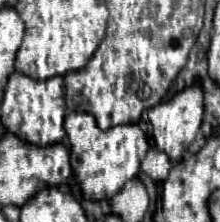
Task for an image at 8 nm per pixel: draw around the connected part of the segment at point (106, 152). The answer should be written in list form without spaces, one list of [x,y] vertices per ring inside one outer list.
[[[69,112],[65,116],[65,130],[71,140],[71,164],[79,178],[81,190],[89,200],[113,198],[127,180],[139,174],[141,158],[149,150],[149,136],[139,124],[121,124],[101,130],[95,118],[87,112]]]

